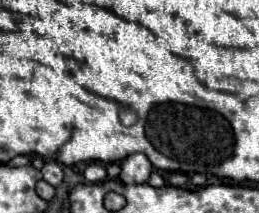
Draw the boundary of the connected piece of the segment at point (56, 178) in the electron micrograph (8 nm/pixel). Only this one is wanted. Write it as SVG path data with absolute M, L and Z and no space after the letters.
M45 164L41 168L41 174L43 174L43 180L49 182L51 186L59 186L63 182L63 172L57 164Z

